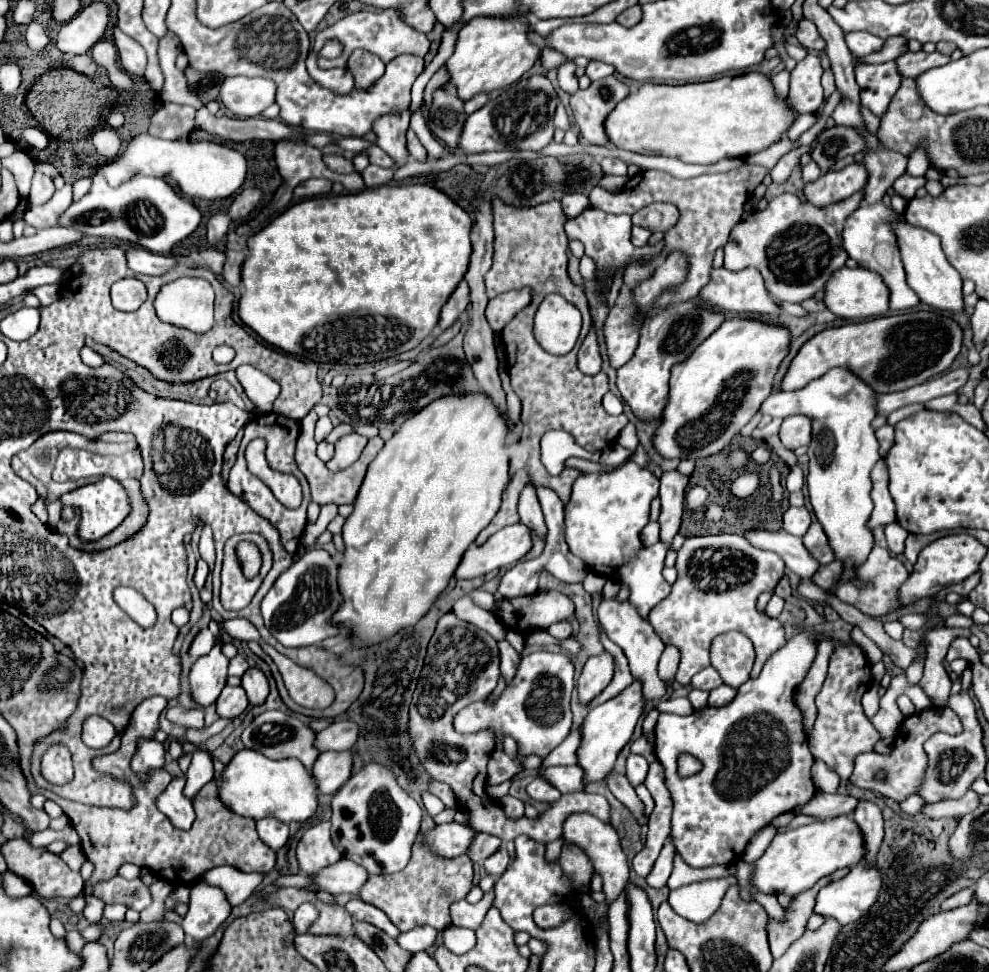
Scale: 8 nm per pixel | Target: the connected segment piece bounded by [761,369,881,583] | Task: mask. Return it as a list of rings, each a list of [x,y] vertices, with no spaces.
[[[831,369],[825,377],[811,381],[803,389],[771,393],[761,405],[761,413],[781,419],[789,415],[805,415],[811,419],[813,439],[807,451],[809,499],[837,559],[851,565],[845,567],[849,573],[843,573],[845,579],[841,583],[853,581],[855,569],[873,549],[873,533],[867,529],[867,519],[873,511],[869,473],[881,457],[879,441],[871,427],[871,421],[877,417],[877,393],[869,389],[869,385],[863,385],[861,377],[849,373],[849,369]]]

